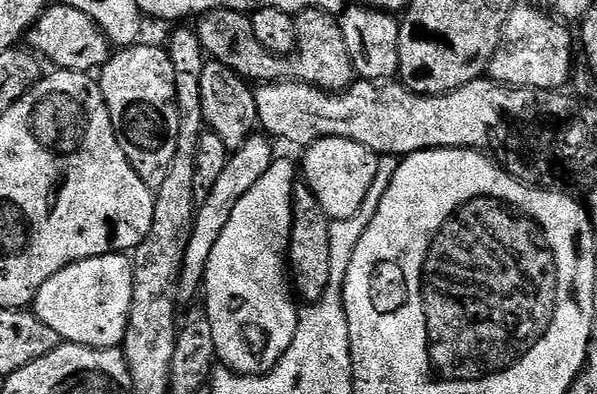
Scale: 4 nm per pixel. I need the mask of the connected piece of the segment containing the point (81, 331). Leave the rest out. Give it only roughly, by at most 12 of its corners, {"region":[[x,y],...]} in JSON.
{"region":[[124,252],[62,268],[34,312],[64,342],[110,350],[134,300]]}

